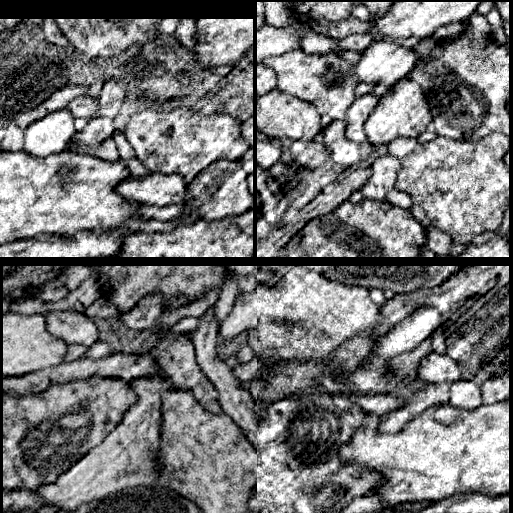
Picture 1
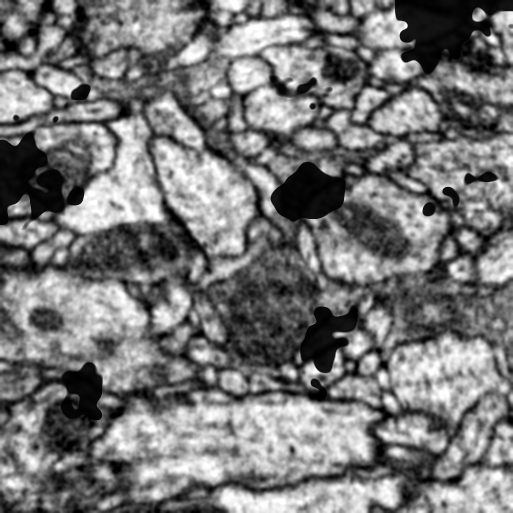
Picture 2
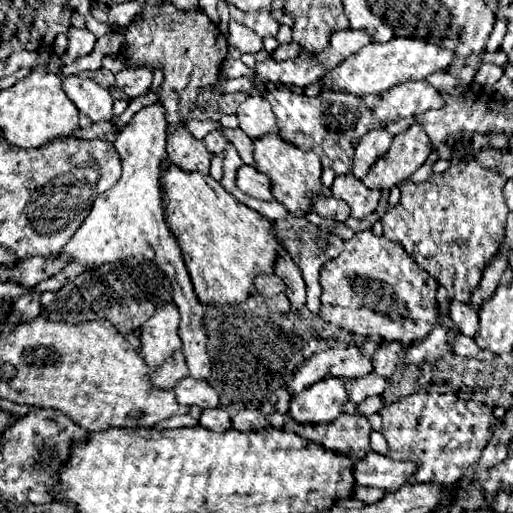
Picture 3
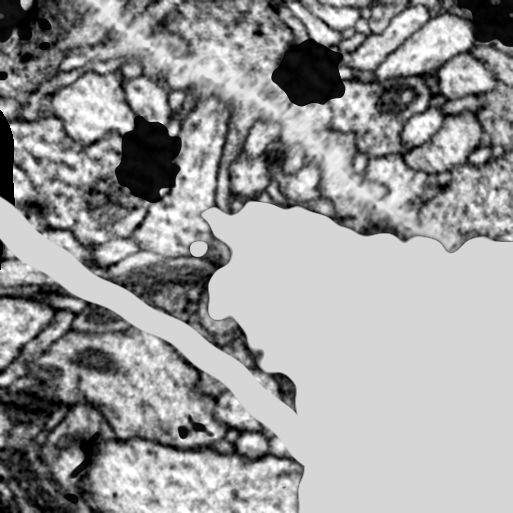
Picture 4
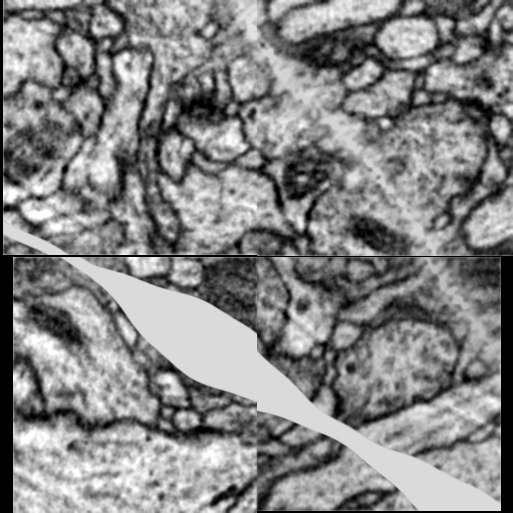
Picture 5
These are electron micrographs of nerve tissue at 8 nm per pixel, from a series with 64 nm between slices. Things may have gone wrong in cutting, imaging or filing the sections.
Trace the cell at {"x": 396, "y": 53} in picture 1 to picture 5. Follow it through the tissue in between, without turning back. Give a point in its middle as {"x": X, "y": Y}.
{"x": 404, "y": 37}

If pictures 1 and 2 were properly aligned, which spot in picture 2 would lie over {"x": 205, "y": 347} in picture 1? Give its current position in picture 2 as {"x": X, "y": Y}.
{"x": 180, "y": 88}

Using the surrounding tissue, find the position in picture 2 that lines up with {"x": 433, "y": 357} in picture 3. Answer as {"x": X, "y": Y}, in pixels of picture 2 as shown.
{"x": 434, "y": 290}

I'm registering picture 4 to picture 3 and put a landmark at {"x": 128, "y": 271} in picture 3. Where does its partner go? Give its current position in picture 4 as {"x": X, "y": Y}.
{"x": 183, "y": 267}

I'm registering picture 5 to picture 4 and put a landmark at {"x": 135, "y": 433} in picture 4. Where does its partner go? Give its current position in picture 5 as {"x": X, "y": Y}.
{"x": 68, "y": 408}

